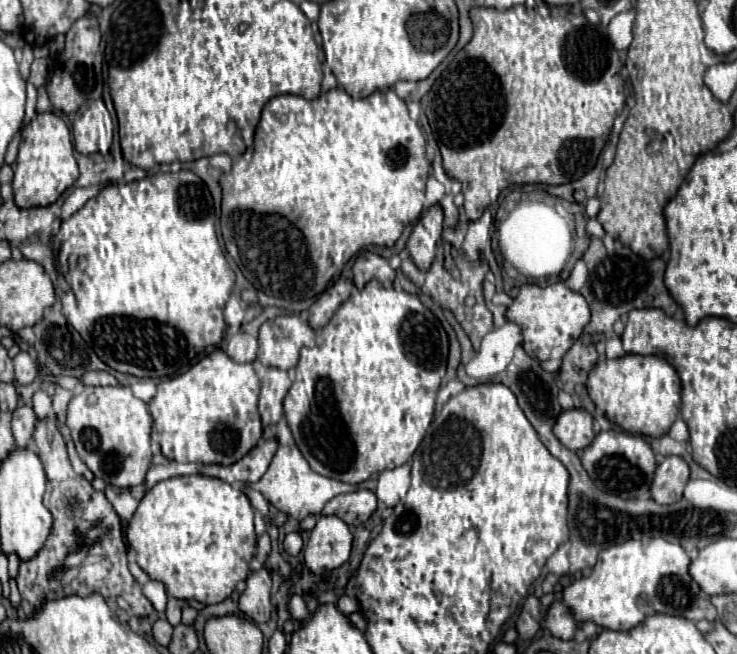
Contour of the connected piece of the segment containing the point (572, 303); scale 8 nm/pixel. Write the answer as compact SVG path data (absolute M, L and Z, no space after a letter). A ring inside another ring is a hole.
M556 282L546 288L536 284L524 284L520 294L514 298L512 306L506 312L510 322L520 324L524 336L524 350L540 360L540 366L546 372L558 372L562 366L562 356L570 350L570 346L580 338L584 326L590 322L590 306L580 292L568 288L566 282Z

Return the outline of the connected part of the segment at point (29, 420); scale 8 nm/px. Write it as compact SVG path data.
M18 406L12 416L12 432L16 438L16 446L26 448L32 444L32 432L36 424L36 414L32 406Z

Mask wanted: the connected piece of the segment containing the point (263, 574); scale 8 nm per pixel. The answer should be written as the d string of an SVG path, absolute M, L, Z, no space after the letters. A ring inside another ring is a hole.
M260 568L256 572L250 572L246 578L246 590L240 596L240 612L246 614L256 624L268 622L272 614L272 602L270 602L270 586L272 578L266 568Z

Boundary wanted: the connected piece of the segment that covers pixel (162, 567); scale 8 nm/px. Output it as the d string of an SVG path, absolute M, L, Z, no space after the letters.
M174 476L158 482L138 504L126 530L128 548L136 554L138 566L152 578L166 586L166 594L180 600L198 600L204 604L218 604L226 600L236 584L250 572L248 564L254 556L256 532L254 510L246 494L228 482L210 476Z

